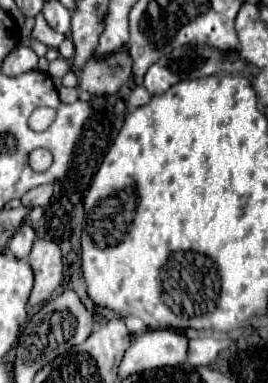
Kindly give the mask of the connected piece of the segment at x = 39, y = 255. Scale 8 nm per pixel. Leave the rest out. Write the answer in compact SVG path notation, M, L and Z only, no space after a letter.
M36 240L28 256L34 270L34 288L28 304L44 304L50 294L62 284L62 252L52 240Z

